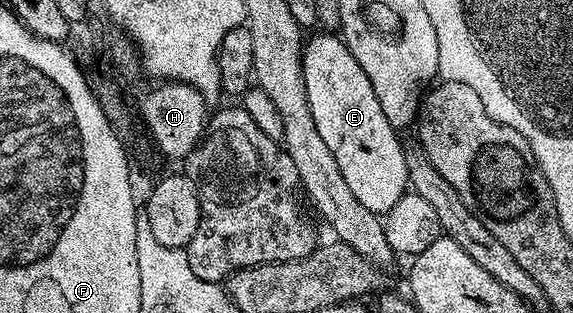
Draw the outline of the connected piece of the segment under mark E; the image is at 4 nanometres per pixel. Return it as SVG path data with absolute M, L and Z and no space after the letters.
M335 33L318 34L312 39L310 36L303 48L303 76L305 89L309 93L309 109L313 109L313 122L321 132L325 145L329 145L333 157L337 157L337 165L341 165L341 177L345 177L345 185L349 185L357 201L361 201L361 205L365 205L365 209L374 215L386 216L409 191L404 140L399 140L400 132L389 125L385 113L381 113L381 101L377 101L377 93L369 77L365 77L365 69L357 65L357 57L353 57L342 38Z

